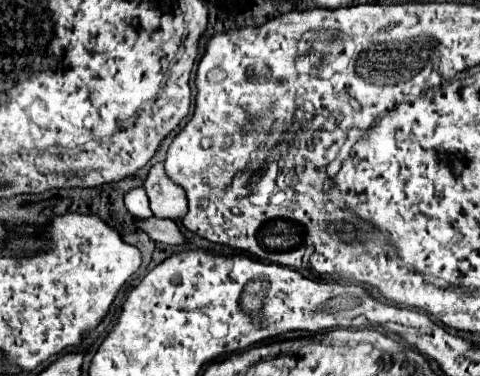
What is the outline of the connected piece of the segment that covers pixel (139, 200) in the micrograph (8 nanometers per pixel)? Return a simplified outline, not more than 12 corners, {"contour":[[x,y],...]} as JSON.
{"contour":[[142,186],[126,192],[124,204],[136,218],[152,216]]}

